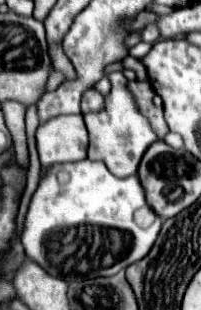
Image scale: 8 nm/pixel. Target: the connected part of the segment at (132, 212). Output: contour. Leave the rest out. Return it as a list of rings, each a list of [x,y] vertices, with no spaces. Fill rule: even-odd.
[[[83,159],[77,163],[55,163],[45,171],[27,209],[21,243],[31,261],[41,265],[49,275],[71,283],[75,279],[95,279],[99,275],[111,277],[143,259],[153,247],[161,225],[163,221],[159,215],[147,207],[143,187],[135,175],[121,179],[115,177],[101,161]]]

